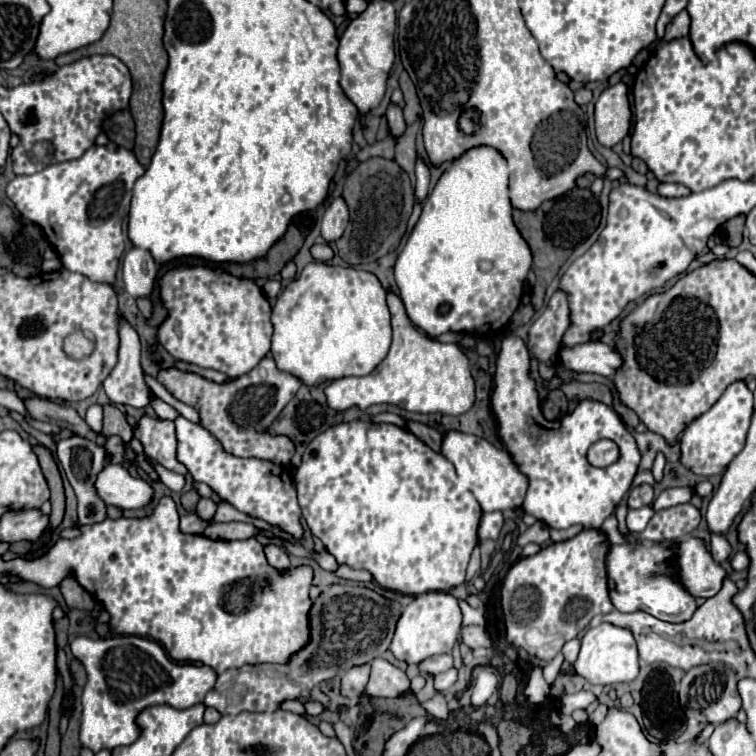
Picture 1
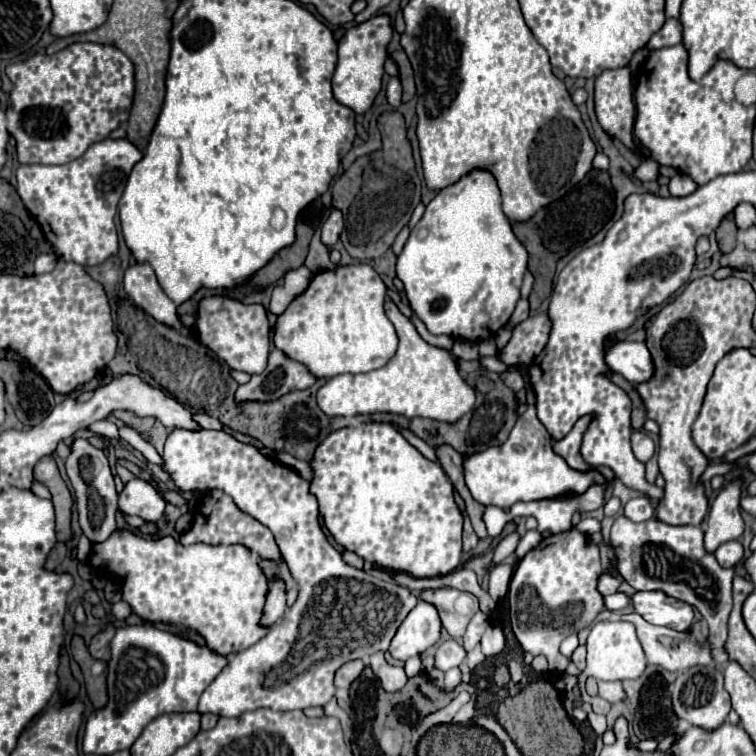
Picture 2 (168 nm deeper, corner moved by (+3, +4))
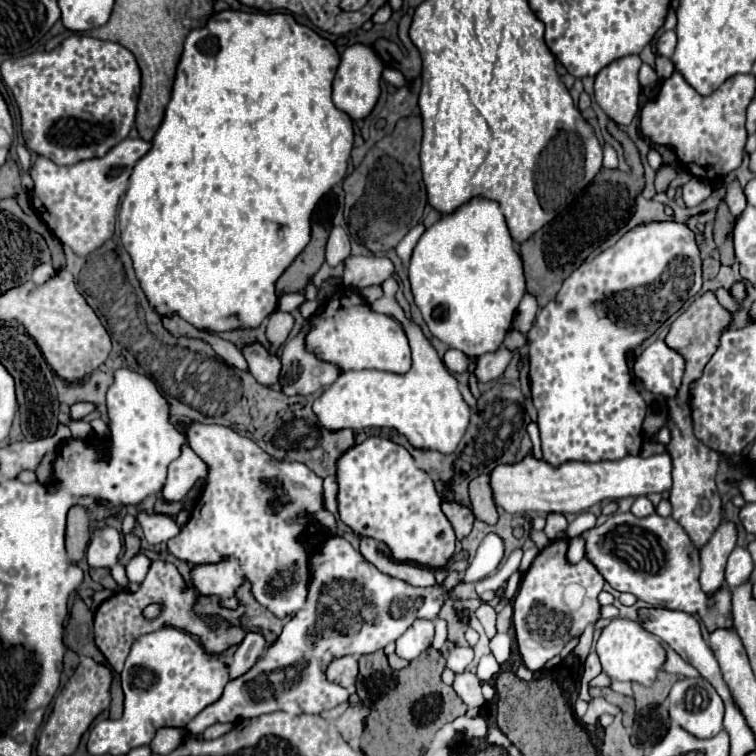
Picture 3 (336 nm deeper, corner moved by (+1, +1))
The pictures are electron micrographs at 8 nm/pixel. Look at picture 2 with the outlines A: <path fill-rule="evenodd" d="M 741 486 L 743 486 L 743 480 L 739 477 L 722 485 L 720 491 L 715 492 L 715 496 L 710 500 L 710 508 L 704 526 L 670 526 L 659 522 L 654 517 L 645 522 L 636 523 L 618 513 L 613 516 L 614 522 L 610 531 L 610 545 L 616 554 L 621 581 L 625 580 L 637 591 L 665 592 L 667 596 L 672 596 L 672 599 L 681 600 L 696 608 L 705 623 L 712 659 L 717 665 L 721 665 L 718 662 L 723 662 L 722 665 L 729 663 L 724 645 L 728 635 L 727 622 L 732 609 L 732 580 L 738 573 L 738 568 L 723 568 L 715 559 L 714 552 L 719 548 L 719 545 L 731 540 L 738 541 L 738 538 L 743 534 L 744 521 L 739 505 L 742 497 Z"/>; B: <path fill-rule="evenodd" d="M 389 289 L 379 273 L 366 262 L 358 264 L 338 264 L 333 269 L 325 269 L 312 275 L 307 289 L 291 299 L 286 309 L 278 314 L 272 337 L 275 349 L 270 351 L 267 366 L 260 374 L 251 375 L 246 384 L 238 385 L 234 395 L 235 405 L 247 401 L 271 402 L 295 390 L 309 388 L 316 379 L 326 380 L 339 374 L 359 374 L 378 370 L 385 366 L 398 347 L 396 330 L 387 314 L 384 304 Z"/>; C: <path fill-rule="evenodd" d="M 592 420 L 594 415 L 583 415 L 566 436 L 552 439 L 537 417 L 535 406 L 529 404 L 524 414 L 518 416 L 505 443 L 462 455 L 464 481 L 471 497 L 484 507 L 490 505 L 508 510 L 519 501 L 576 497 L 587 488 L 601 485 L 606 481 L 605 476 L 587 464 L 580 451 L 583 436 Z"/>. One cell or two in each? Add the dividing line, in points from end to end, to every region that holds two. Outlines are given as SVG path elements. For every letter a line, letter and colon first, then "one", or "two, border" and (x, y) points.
A: two, border (704, 525), (703, 545), (713, 553)
B: two, border (275, 349), (277, 348), (286, 357), (301, 363), (315, 379)
C: two, border (552, 439), (551, 449), (572, 468), (583, 470), (595, 469)

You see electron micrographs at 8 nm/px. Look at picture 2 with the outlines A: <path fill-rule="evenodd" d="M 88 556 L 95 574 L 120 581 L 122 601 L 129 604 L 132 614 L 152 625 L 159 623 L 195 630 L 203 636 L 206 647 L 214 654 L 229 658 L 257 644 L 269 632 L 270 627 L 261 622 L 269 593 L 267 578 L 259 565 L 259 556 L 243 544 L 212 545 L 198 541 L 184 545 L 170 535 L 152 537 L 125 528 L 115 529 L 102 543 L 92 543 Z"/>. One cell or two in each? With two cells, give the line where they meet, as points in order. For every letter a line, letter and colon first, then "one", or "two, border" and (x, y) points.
A: one

